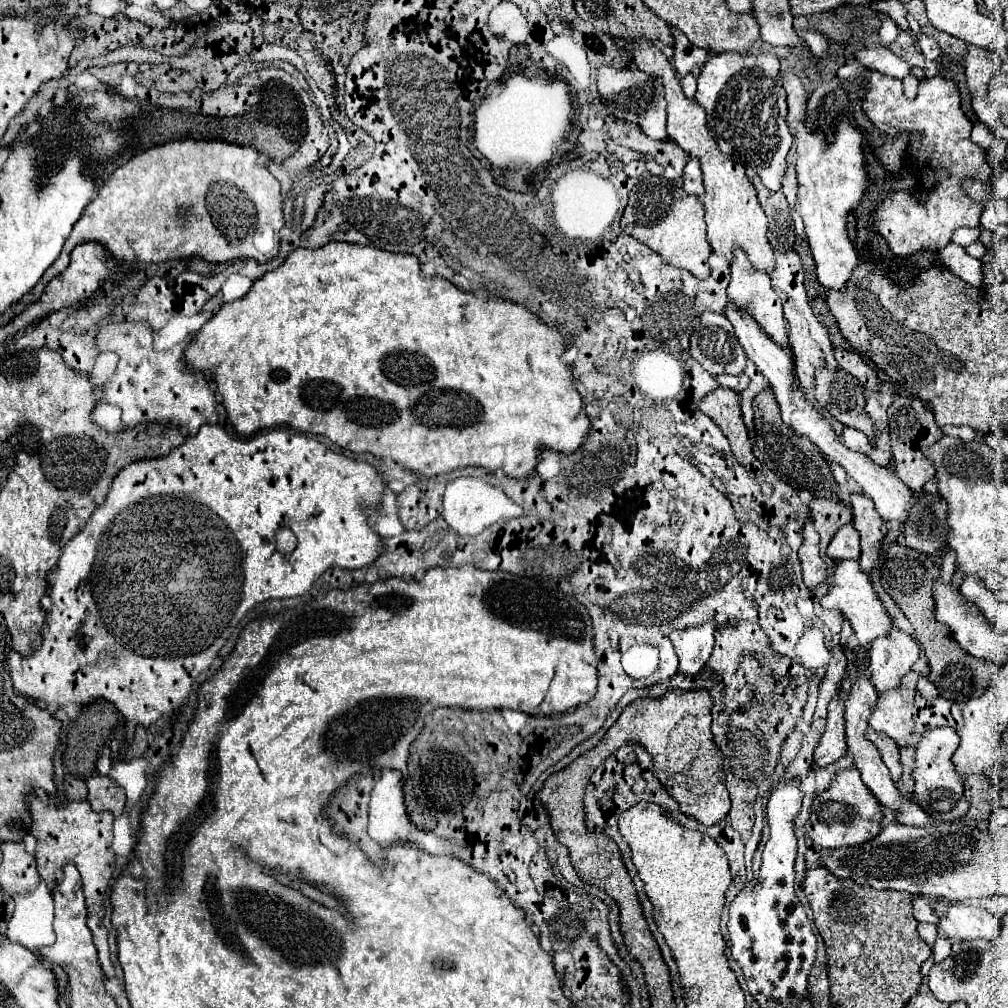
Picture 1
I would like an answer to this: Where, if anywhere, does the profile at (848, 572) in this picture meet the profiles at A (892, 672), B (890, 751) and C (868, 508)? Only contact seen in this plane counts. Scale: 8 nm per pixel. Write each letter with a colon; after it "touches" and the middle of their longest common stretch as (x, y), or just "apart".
A: touches (880, 637)
B: apart
C: touches (863, 568)

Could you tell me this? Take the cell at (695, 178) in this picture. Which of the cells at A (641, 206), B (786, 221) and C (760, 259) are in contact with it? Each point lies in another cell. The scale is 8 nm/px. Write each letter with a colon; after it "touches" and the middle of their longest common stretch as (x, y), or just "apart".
A: touches (689, 193)
B: apart
C: touches (701, 172)

